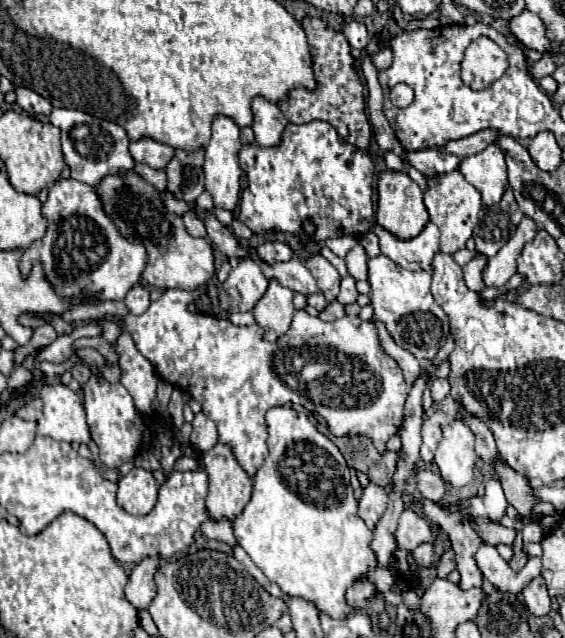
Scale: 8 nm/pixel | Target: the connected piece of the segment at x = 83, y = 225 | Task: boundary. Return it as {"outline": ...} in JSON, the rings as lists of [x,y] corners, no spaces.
{"outline":[[[73,178],[57,180],[55,184],[49,186],[49,198],[43,204],[43,214],[47,218],[47,232],[41,240],[33,242],[27,248],[29,254],[25,254],[25,258],[21,258],[21,266],[25,266],[25,270],[29,270],[29,262],[33,262],[33,258],[41,258],[41,264],[45,266],[45,274],[49,274],[49,282],[53,282],[53,286],[59,294],[73,296],[73,294],[79,294],[81,290],[85,290],[89,294],[101,294],[99,296],[101,302],[103,300],[123,300],[127,290],[139,282],[141,272],[147,266],[145,246],[133,244],[121,236],[115,222],[105,214],[101,198],[97,196],[93,186],[77,182]]]}

